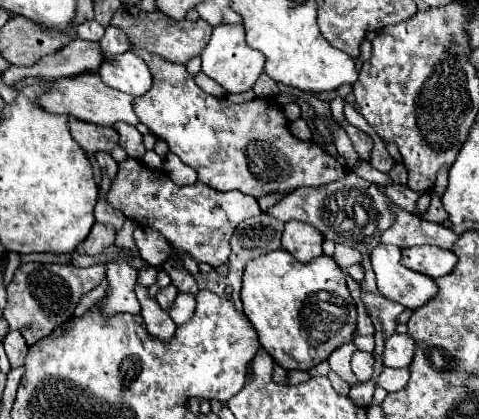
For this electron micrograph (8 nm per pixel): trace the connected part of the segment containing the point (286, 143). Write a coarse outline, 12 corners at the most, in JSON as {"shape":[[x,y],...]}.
{"shape":[[134,45],[138,119],[198,181],[258,199],[346,169],[276,99],[212,97]]}

